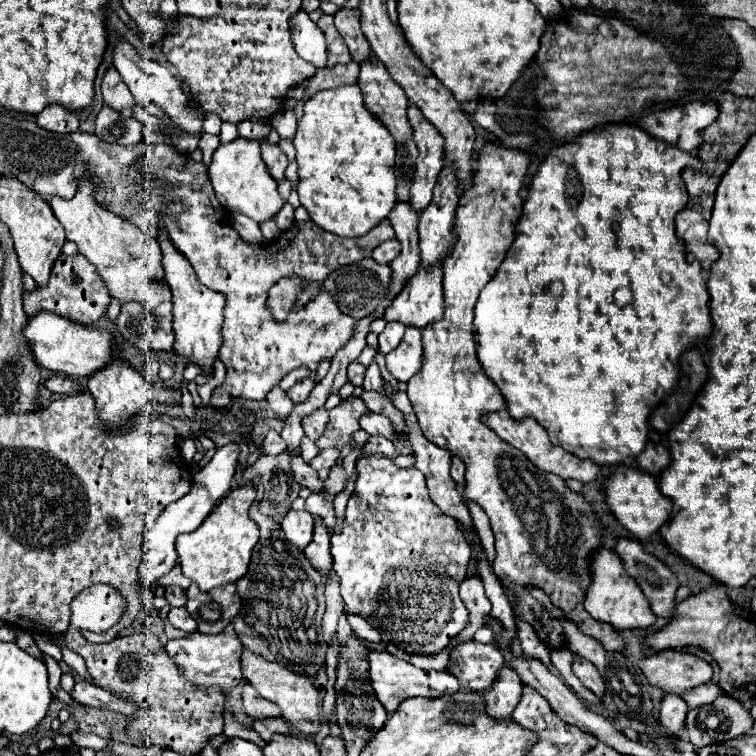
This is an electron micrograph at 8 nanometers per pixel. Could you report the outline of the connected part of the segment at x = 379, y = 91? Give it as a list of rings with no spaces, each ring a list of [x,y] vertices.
[[[366,60],[360,68],[358,86],[364,96],[366,108],[388,128],[398,144],[412,140],[412,126],[406,118],[408,98],[400,84],[386,72],[380,60]]]

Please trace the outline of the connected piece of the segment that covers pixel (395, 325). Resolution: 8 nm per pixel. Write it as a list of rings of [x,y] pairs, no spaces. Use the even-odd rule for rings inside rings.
[[[388,322],[386,328],[384,328],[384,332],[378,336],[378,348],[380,348],[380,352],[388,354],[390,350],[394,350],[400,344],[400,340],[402,340],[404,330],[406,330],[404,324],[400,324],[400,322]]]

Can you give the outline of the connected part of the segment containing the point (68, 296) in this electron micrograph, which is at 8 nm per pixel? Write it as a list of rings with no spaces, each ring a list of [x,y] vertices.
[[[60,254],[56,264],[52,266],[48,284],[44,288],[36,286],[32,292],[28,292],[28,290],[24,292],[24,310],[26,310],[26,314],[36,314],[40,310],[48,310],[48,312],[54,312],[76,324],[92,326],[106,314],[110,300],[112,300],[112,296],[108,296],[108,288],[104,288],[104,280],[100,280],[100,276],[96,276],[96,268],[92,268],[92,264],[88,264],[88,260],[84,256]]]

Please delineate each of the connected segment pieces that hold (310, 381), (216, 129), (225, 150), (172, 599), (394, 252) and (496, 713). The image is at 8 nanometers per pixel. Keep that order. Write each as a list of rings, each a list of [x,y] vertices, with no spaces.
[[[304,378],[300,382],[296,382],[290,390],[288,390],[288,396],[292,398],[292,402],[304,402],[308,398],[308,394],[312,392],[312,388],[316,386],[316,380],[314,378]]]
[[[214,112],[204,116],[204,132],[208,132],[208,134],[220,134],[220,126],[222,126],[222,120]]]
[[[236,138],[232,142],[220,144],[212,156],[208,170],[216,198],[226,210],[230,210],[230,214],[244,214],[262,224],[264,220],[270,220],[284,204],[284,200],[278,196],[276,180],[272,180],[260,156],[260,140]]]
[[[168,586],[164,596],[166,596],[170,606],[186,606],[186,594],[180,586]]]
[[[392,238],[392,240],[382,242],[382,244],[374,250],[372,258],[374,258],[378,264],[390,264],[390,262],[400,254],[400,250],[402,250],[402,244],[400,244],[396,238]]]
[[[508,664],[500,670],[500,676],[496,678],[496,684],[484,692],[486,712],[494,718],[510,718],[514,712],[520,696],[522,696],[522,680],[516,676],[514,668],[508,668]]]

